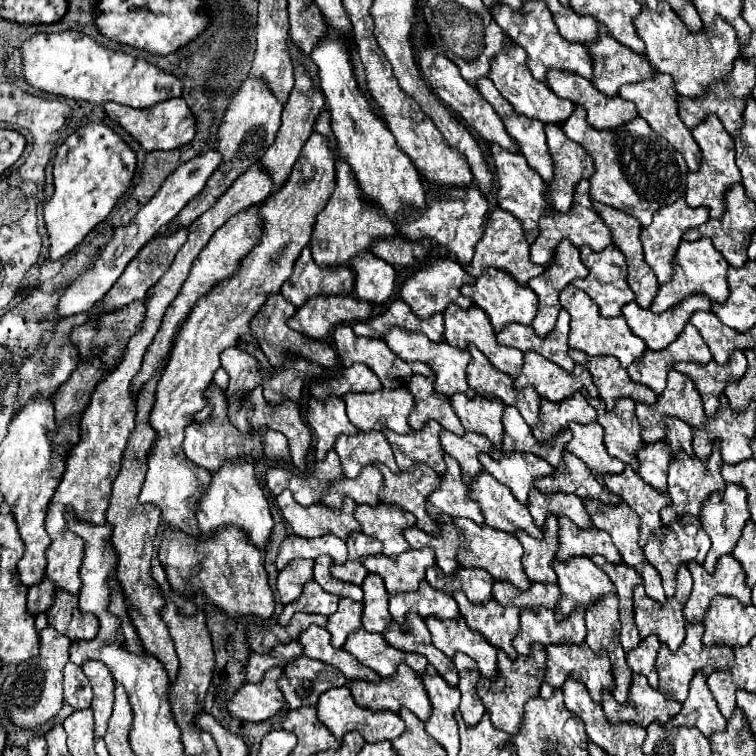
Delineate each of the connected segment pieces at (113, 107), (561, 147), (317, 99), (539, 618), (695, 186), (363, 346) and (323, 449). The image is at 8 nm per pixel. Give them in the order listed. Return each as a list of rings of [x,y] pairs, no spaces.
[[[167,99],[165,103],[157,103],[155,107],[145,109],[131,109],[117,103],[105,103],[105,113],[117,121],[127,133],[131,133],[145,151],[169,151],[189,143],[195,137],[195,115],[183,99]]]
[[[545,125],[545,133],[555,161],[555,179],[549,183],[547,195],[551,195],[549,201],[557,211],[567,213],[571,211],[577,183],[581,179],[589,179],[595,173],[595,165],[587,151],[579,143],[571,141],[559,125]]]
[[[295,65],[295,87],[293,87],[293,91],[291,91],[291,95],[289,95],[289,99],[287,99],[287,103],[283,107],[279,133],[275,137],[275,143],[265,151],[265,155],[261,159],[261,165],[271,171],[273,191],[279,189],[285,183],[285,179],[289,177],[291,167],[295,165],[295,161],[297,161],[297,157],[301,153],[301,147],[309,139],[309,135],[313,131],[313,125],[315,125],[315,121],[317,121],[317,117],[321,115],[323,109],[325,109],[325,95],[319,91],[319,87],[311,79],[311,75],[305,71],[305,67]]]
[[[539,607],[533,611],[521,611],[521,631],[513,639],[513,647],[519,655],[529,655],[533,643],[541,645],[579,645],[585,641],[585,611],[575,609],[573,615],[561,623],[555,621],[555,613]]]
[[[715,115],[707,117],[707,121],[697,125],[691,133],[693,133],[697,145],[701,147],[703,159],[701,159],[699,171],[687,175],[687,197],[685,199],[691,207],[699,207],[699,205],[707,207],[711,219],[721,219],[723,211],[725,211],[727,187],[733,187],[735,183],[741,183],[741,175],[739,175],[739,169],[735,165],[733,137],[727,135],[725,127],[721,125],[721,121]]]
[[[339,325],[333,333],[333,341],[339,353],[339,359],[343,363],[343,367],[351,367],[355,363],[363,363],[369,369],[375,371],[375,375],[381,379],[383,387],[387,389],[399,389],[399,387],[409,387],[409,381],[413,375],[425,375],[425,377],[435,377],[431,367],[427,367],[425,363],[405,363],[399,357],[395,357],[395,353],[387,347],[387,343],[383,339],[367,339],[367,337],[357,337],[353,333],[353,329],[349,325]]]
[[[333,397],[331,403],[325,403],[325,405],[321,401],[311,399],[305,419],[317,435],[317,445],[315,445],[317,459],[327,457],[327,451],[335,447],[335,439],[341,433],[345,433],[345,435],[359,433],[357,427],[349,421],[349,417],[345,413],[343,399],[337,399],[337,397]]]

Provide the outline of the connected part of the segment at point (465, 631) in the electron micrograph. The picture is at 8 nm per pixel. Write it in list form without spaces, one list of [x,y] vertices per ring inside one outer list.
[[[429,617],[425,623],[431,631],[433,645],[449,659],[453,659],[455,653],[465,653],[477,663],[483,677],[495,679],[495,675],[499,675],[497,649],[489,645],[477,631],[471,631],[463,619],[439,621],[435,617]]]

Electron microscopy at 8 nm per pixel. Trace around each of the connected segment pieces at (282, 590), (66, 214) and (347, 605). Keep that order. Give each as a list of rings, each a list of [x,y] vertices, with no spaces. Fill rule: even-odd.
[[[295,559],[277,577],[277,591],[281,595],[281,603],[293,603],[307,581],[313,581],[313,559]]]
[[[89,123],[65,139],[55,155],[55,193],[43,207],[51,243],[51,259],[59,259],[75,249],[111,213],[129,189],[135,167],[135,151],[105,123]]]
[[[341,599],[339,609],[327,617],[327,631],[331,633],[331,643],[335,649],[341,649],[347,637],[355,631],[359,631],[361,625],[361,615],[363,615],[363,603],[355,603],[351,599]]]

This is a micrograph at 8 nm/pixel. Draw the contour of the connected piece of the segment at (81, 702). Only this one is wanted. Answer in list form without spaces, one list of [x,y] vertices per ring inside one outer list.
[[[69,661],[63,669],[63,675],[65,675],[65,703],[71,705],[73,709],[91,707],[93,693],[91,693],[89,679],[81,671],[81,667]]]

